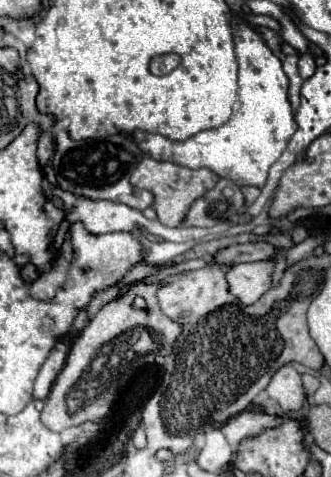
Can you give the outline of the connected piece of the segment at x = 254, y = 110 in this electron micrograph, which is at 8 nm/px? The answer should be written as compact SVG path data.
M241 23L233 27L233 37L239 63L239 103L231 119L217 129L201 131L181 143L175 143L163 135L143 131L135 131L133 139L143 153L149 153L155 159L173 161L191 169L207 167L219 177L235 181L239 187L263 187L269 167L279 159L297 129L291 105L287 101L289 81L281 69L281 61L269 51L259 33L255 33L249 25Z

